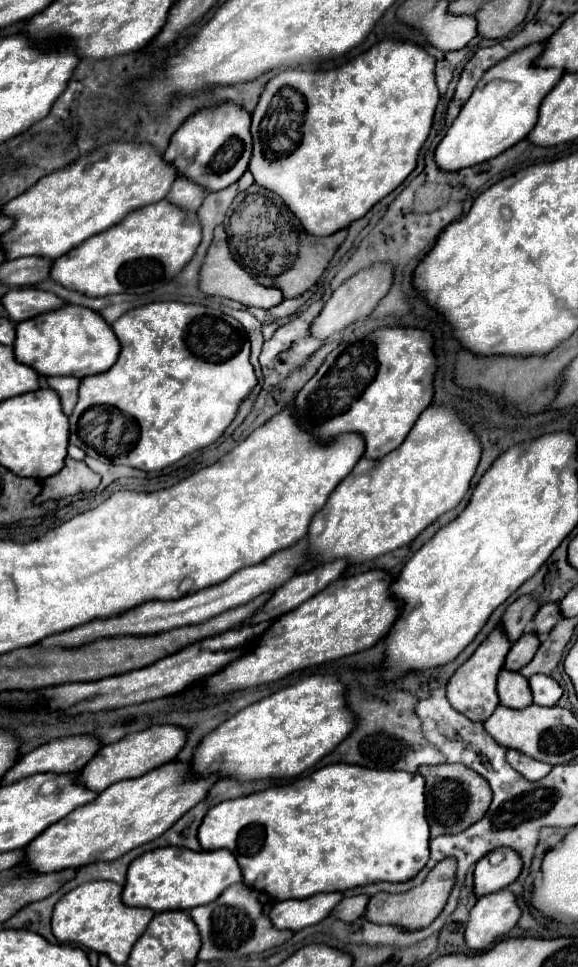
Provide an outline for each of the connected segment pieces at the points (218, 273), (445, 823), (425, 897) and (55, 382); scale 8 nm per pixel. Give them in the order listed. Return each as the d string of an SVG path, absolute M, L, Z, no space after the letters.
M223 226L215 228L215 238L213 238L213 242L207 250L205 262L201 266L199 290L209 294L209 296L221 296L221 298L237 300L245 306L255 306L255 308L265 308L265 310L283 302L283 292L279 292L277 288L267 288L263 284L259 284L257 280L253 280L253 276L249 272L245 272L239 266L239 262L235 262L233 254L229 252L229 246L227 246L227 234L225 234Z
M439 764L423 766L419 774L425 778L425 804L427 804L427 822L431 826L431 838L441 834L459 834L471 824L481 820L491 804L493 792L483 776L473 772L463 764Z
M447 858L429 872L429 876L425 878L425 882L421 886L415 886L403 894L387 894L387 892L375 894L367 904L365 918L373 924L395 924L395 926L403 926L407 930L425 928L427 924L431 924L435 920L435 916L443 910L443 904L447 902L447 896L455 884L455 868L457 868L455 860Z
M51 376L49 386L59 394L63 412L69 416L73 412L73 406L77 402L77 388L79 380L75 376Z

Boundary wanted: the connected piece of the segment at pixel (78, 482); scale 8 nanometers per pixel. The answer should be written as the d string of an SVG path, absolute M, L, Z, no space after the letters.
M67 458L61 472L43 480L41 494L35 498L35 502L41 504L45 500L59 500L69 494L89 492L89 490L95 490L99 482L101 482L101 476L93 472L85 462Z

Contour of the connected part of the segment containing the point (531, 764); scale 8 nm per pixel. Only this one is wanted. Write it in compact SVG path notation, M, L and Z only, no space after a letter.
M515 750L507 752L507 762L529 782L537 782L551 772L549 764L543 764L543 762L539 762L535 758L529 758L529 756L525 756L521 752L515 752Z

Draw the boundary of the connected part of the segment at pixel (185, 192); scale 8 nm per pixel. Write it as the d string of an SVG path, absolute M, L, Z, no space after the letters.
M177 176L171 192L167 194L167 200L173 202L173 204L177 204L177 206L181 206L183 210L195 212L201 206L201 202L203 202L205 196L207 196L207 192L199 184L191 182L185 176Z

